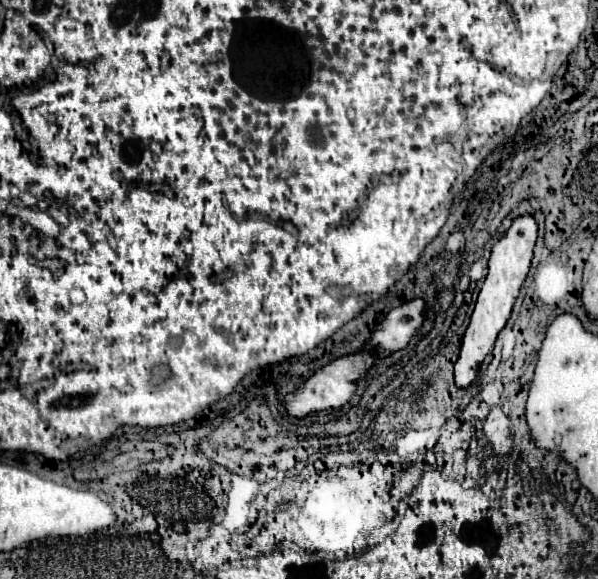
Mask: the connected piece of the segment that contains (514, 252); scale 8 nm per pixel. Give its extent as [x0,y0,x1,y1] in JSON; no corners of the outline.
[455,215,537,387]

